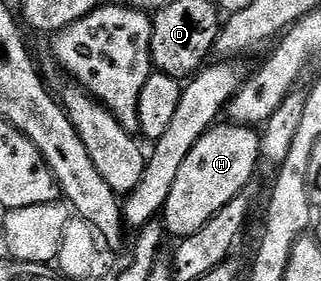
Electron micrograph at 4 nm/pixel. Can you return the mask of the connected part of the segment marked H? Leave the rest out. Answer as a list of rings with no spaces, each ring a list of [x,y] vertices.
[[[215,124],[188,151],[188,159],[184,159],[184,167],[180,167],[180,175],[176,175],[176,183],[168,191],[160,217],[171,238],[181,239],[200,231],[220,207],[232,203],[255,180],[254,168],[260,165],[262,152],[259,134],[249,125],[222,124]]]

